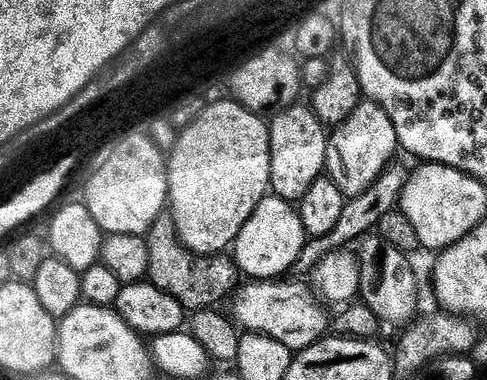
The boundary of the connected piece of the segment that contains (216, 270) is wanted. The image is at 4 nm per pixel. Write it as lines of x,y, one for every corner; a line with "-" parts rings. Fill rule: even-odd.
162,215
146,234
150,261
147,280
158,291
166,291
186,311
211,309
219,306
219,301
229,291
237,288
238,270
235,260
228,255
201,255
191,253
176,235
171,216

